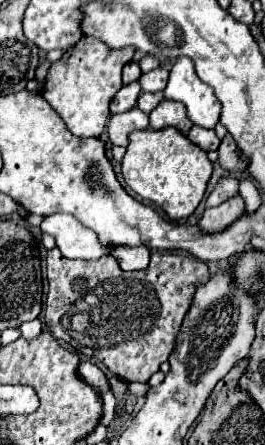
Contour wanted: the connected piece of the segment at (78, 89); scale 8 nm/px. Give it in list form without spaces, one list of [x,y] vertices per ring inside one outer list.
[[[84,35],[78,45],[68,49],[54,65],[50,65],[42,95],[50,107],[64,119],[68,131],[76,137],[100,137],[110,119],[110,101],[122,87],[122,67],[132,61],[134,47],[108,49],[102,41]]]

